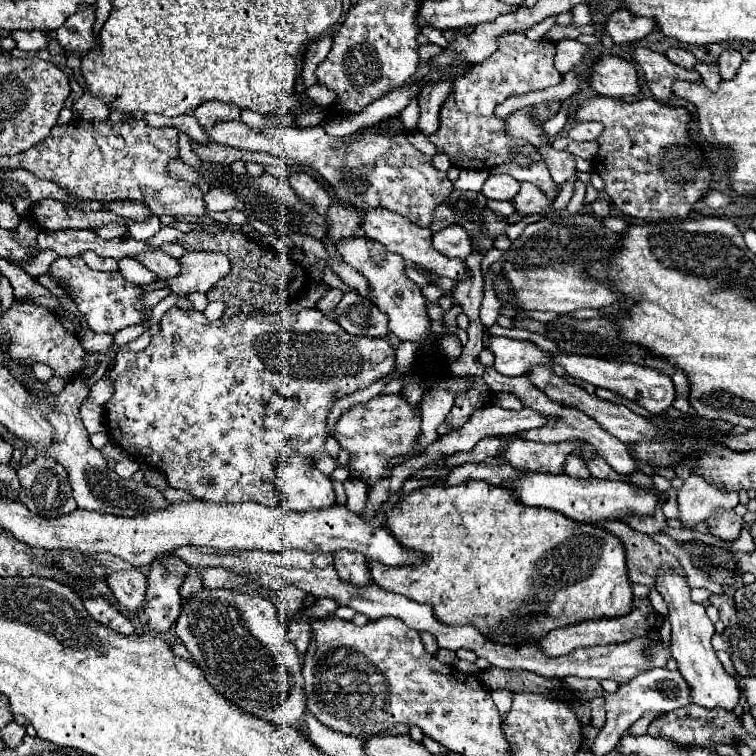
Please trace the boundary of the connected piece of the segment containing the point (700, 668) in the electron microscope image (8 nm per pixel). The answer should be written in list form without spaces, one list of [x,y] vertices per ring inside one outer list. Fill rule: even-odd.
[[[668,568],[658,570],[658,592],[668,604],[670,610],[670,624],[672,624],[672,658],[678,662],[678,672],[686,678],[690,686],[690,702],[704,706],[704,708],[724,708],[732,712],[738,706],[740,700],[740,688],[738,682],[722,668],[720,660],[716,658],[716,650],[710,644],[710,638],[714,634],[714,624],[706,616],[706,610],[702,604],[694,604],[690,600],[690,586],[686,578],[676,576]]]

